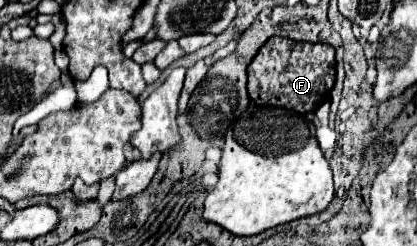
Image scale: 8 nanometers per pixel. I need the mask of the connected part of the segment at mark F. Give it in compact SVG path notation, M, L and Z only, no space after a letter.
M273 36L249 64L247 76L249 98L255 104L281 106L299 114L307 114L329 100L329 92L335 84L335 48L321 42L295 42Z

